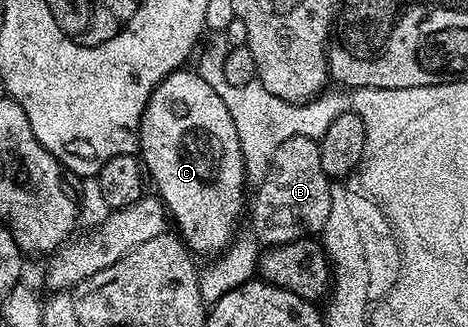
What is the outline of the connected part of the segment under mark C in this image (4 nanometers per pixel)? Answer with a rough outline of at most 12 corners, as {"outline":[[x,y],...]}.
{"outline":[[199,71],[170,73],[139,159],[175,231],[215,258],[246,216],[242,142]]}

